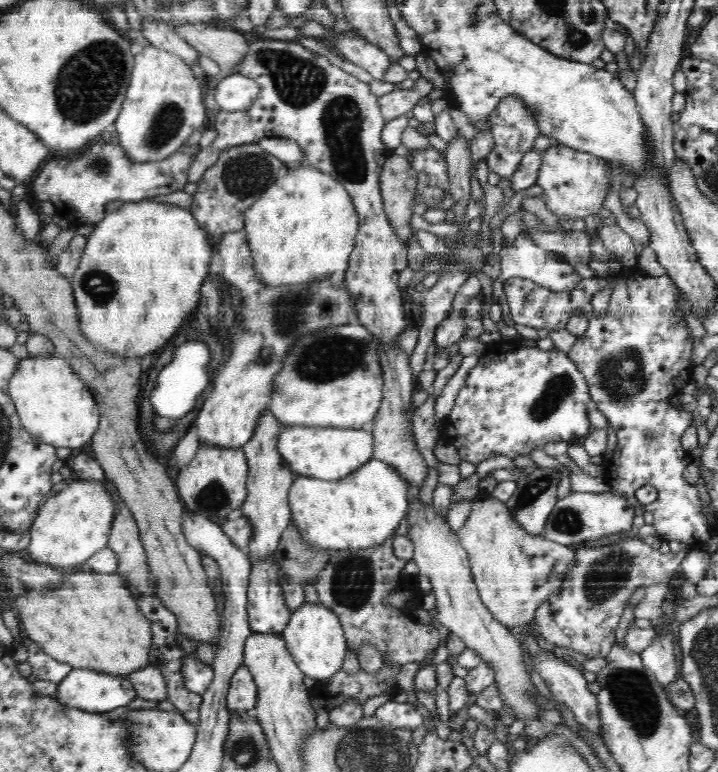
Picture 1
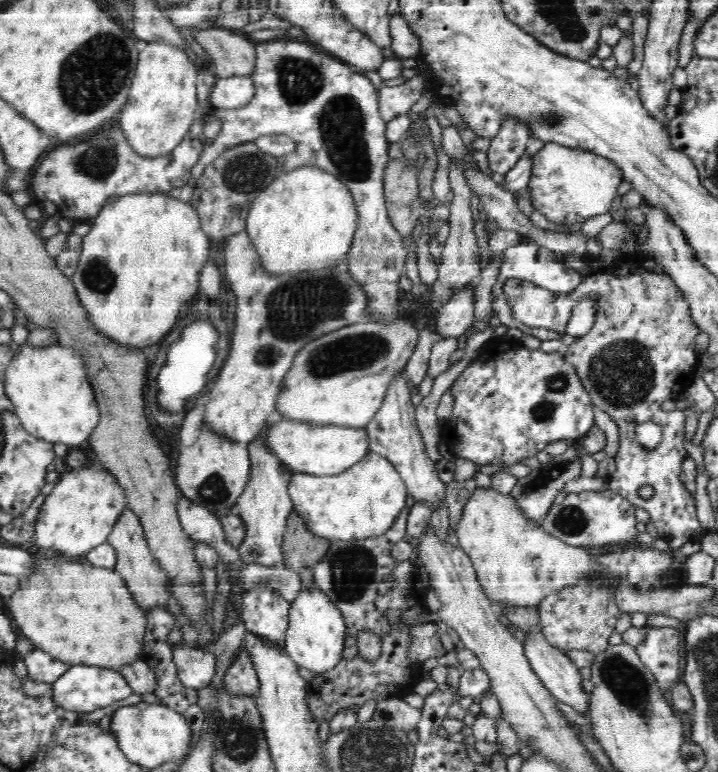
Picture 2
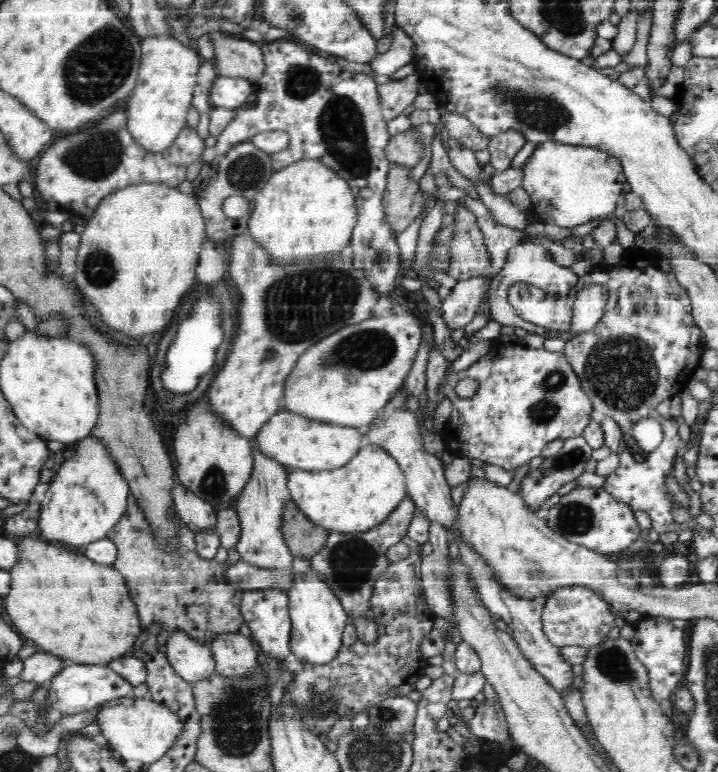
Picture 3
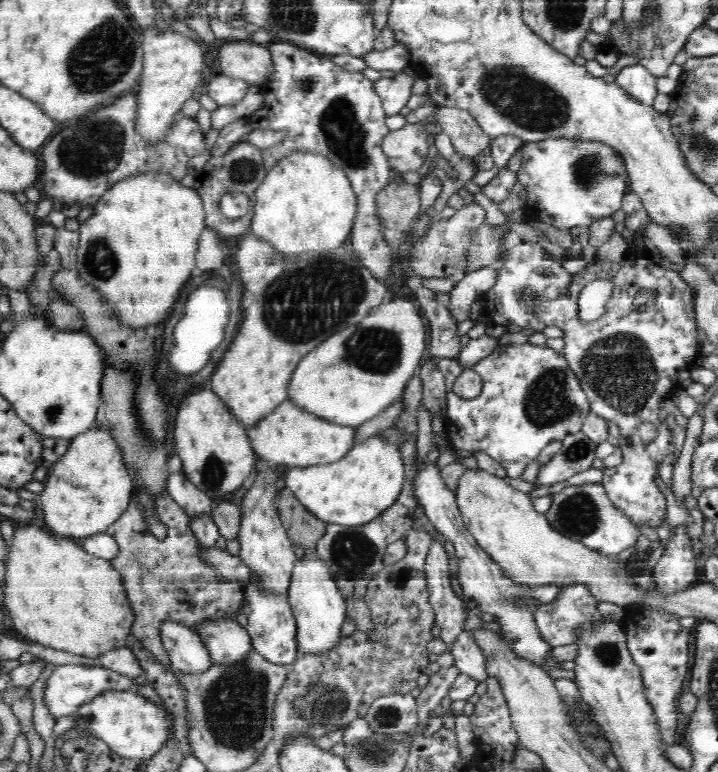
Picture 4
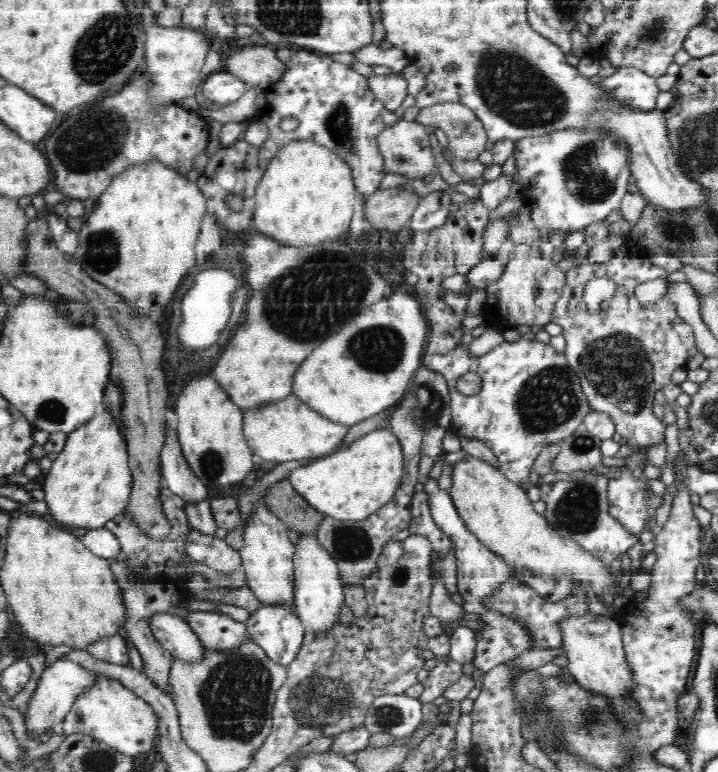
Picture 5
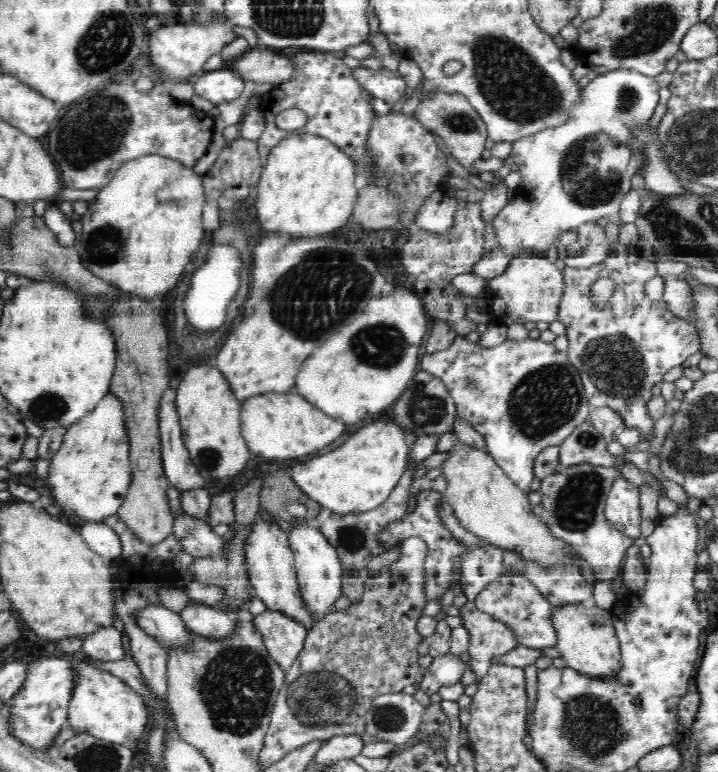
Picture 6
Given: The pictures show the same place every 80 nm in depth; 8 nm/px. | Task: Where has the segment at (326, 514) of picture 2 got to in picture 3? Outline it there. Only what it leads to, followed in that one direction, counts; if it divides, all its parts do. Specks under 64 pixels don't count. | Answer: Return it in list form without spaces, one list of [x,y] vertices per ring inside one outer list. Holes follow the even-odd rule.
[[[367,440],[356,450],[356,454],[342,466],[320,470],[289,470],[287,486],[291,499],[298,503],[302,512],[310,520],[334,532],[336,530],[342,532],[368,530],[368,528],[380,524],[380,520],[384,520],[388,516],[388,512],[392,512],[392,508],[404,498],[406,491],[405,474],[399,460],[396,460],[396,457],[392,456],[387,448]]]

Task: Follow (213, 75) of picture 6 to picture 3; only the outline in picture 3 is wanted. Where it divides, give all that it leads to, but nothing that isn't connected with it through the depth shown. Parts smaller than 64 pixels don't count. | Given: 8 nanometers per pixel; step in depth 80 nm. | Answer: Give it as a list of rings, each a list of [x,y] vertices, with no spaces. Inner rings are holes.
[[[217,75],[209,92],[209,100],[216,107],[234,108],[244,104],[253,88],[254,84],[248,80]]]

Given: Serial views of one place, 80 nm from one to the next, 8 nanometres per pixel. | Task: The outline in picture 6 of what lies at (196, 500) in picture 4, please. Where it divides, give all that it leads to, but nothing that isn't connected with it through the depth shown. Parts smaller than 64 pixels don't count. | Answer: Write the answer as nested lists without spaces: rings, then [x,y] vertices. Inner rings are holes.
[[[158,400],[158,434],[161,442],[163,467],[171,485],[179,490],[190,490],[204,485],[204,477],[192,462],[183,437],[180,413],[175,402]]]

